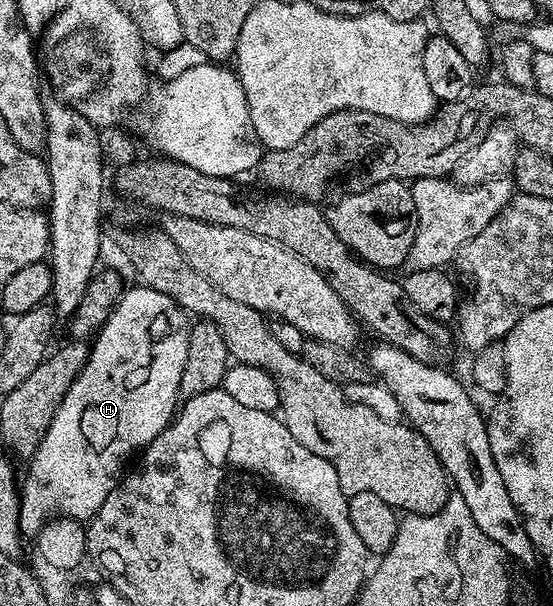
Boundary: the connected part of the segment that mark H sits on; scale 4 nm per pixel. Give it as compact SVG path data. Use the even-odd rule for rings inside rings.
M133 285L133 289L132 286L125 288L112 313L95 334L84 364L58 403L40 446L31 454L32 462L28 465L28 474L25 477L23 474L19 490L20 531L25 538L35 538L54 514L87 522L98 507L106 503L106 495L114 491L118 478L125 472L124 464L136 452L137 456L147 449L148 444L174 420L182 397L180 384L186 367L190 321L170 295L154 291L149 285Z

